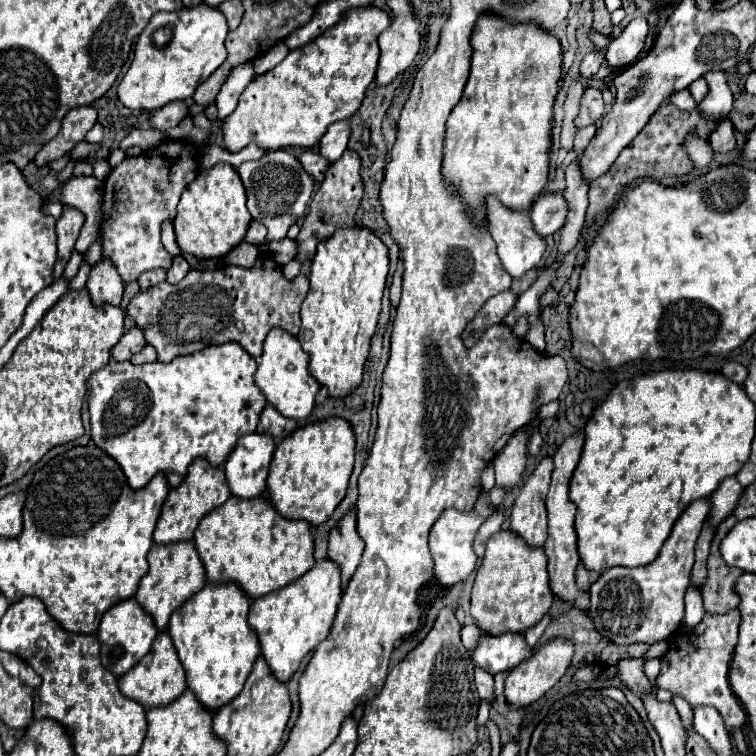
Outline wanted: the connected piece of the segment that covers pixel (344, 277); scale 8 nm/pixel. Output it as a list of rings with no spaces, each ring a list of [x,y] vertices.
[[[339,228],[331,240],[317,246],[309,272],[309,292],[301,306],[303,324],[297,338],[309,354],[311,376],[327,388],[331,398],[349,396],[363,380],[363,366],[377,330],[387,272],[387,248],[367,228]]]

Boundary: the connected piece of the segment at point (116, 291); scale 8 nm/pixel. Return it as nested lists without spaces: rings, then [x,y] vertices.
[[[101,260],[97,266],[91,268],[87,290],[95,306],[119,306],[123,296],[123,282],[111,264],[107,260]]]

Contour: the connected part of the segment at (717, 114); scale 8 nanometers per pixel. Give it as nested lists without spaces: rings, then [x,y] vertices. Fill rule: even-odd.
[[[707,72],[705,80],[709,84],[709,96],[699,104],[703,118],[707,118],[707,120],[727,118],[727,114],[733,106],[733,94],[727,86],[725,72]]]

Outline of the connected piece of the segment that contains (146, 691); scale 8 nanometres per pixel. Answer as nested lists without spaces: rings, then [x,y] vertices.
[[[167,632],[157,634],[157,638],[153,640],[153,646],[151,646],[151,652],[147,656],[143,656],[143,660],[139,660],[139,664],[135,664],[135,668],[131,668],[131,672],[127,672],[119,678],[121,694],[135,700],[145,710],[149,710],[153,706],[167,706],[169,702],[179,698],[185,692],[185,688],[187,688],[185,672],[183,672],[183,666],[179,664],[179,658],[175,656],[175,648],[173,648]]]

